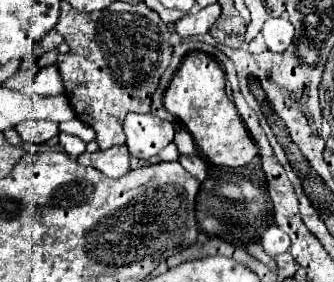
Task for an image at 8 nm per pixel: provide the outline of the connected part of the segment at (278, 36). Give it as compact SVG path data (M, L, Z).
M272 18L264 24L262 36L270 52L284 52L294 38L294 26L284 18Z

